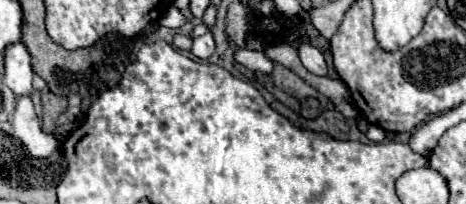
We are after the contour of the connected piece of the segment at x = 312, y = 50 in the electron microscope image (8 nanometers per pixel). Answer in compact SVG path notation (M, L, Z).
M301 44L299 46L299 56L301 56L301 62L307 66L307 70L315 76L325 76L327 74L327 62L325 62L325 56L321 54L321 50L317 50L315 46L311 44Z

